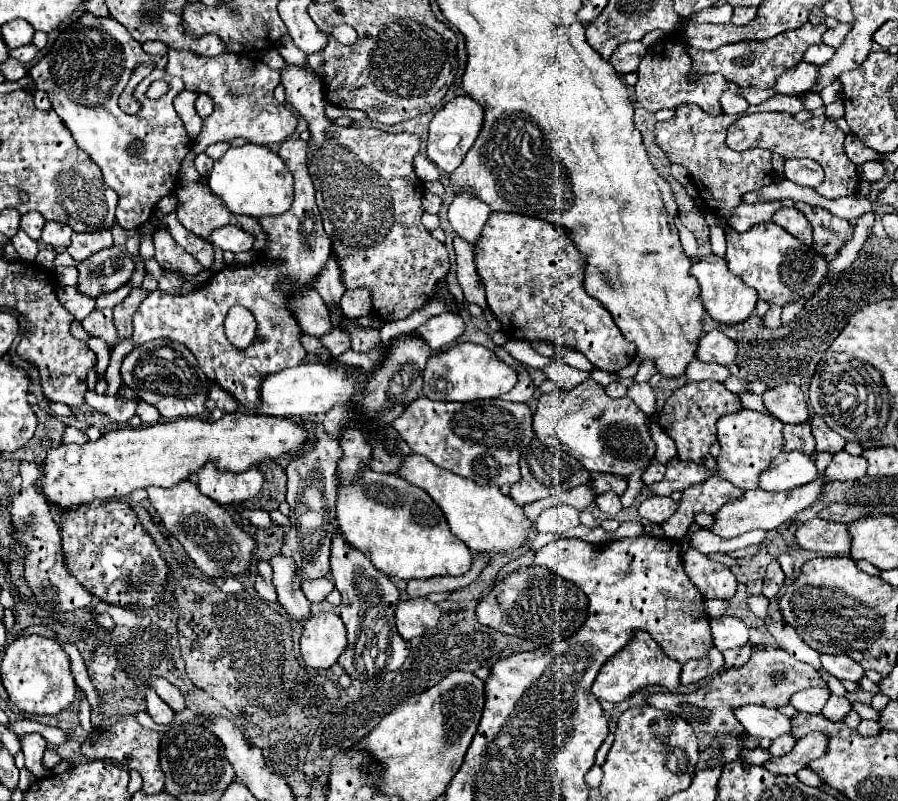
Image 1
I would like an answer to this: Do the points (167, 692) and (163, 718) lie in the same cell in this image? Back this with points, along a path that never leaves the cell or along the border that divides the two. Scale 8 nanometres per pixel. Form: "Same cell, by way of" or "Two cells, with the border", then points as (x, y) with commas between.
Two cells, with the border (147, 684), (151, 685), (153, 687), (153, 690), (155, 690), (155, 692), (159, 695), (159, 698), (161, 698), (163, 702), (166, 702), (177, 714)

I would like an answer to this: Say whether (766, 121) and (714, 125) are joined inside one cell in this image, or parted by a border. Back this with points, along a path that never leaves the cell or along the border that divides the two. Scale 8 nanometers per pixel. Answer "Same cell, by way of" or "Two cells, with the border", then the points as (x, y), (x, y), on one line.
Two cells, with the border (737, 151), (733, 150), (726, 143), (727, 130), (741, 116), (757, 112), (786, 112), (793, 116)

